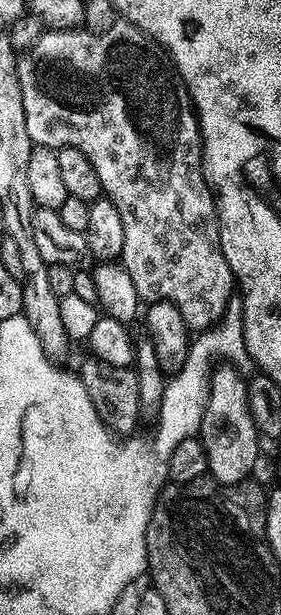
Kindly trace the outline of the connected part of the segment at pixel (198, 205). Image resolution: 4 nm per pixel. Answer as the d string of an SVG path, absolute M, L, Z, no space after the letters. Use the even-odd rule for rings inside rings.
M121 18L107 34L95 34L84 30L45 30L39 42L35 42L17 61L17 77L21 83L23 94L23 110L27 118L27 134L34 145L46 144L48 148L74 148L83 150L87 158L91 158L91 166L95 166L95 174L99 174L102 193L119 210L119 218L123 222L123 250L119 260L124 264L127 274L131 274L131 282L135 282L135 290L142 301L156 302L166 300L174 304L183 314L185 325L190 330L208 330L220 325L235 296L235 275L221 249L221 226L217 219L217 201L211 191L203 171L203 153L201 150L201 126L197 122L197 114L193 101L189 99L189 91L180 76L177 75L173 61L163 55L162 49L143 30L139 30L128 20Z

